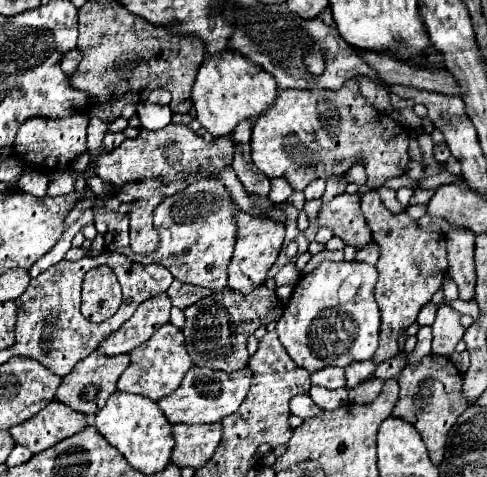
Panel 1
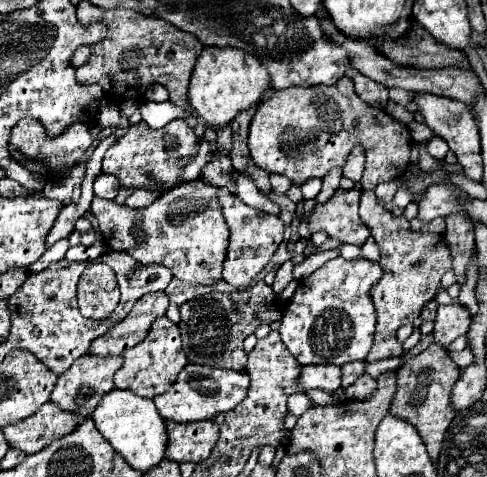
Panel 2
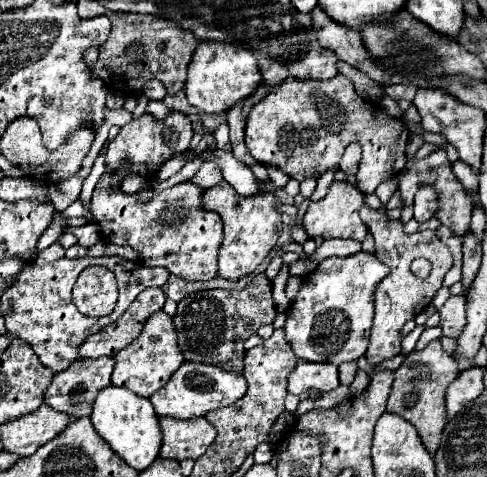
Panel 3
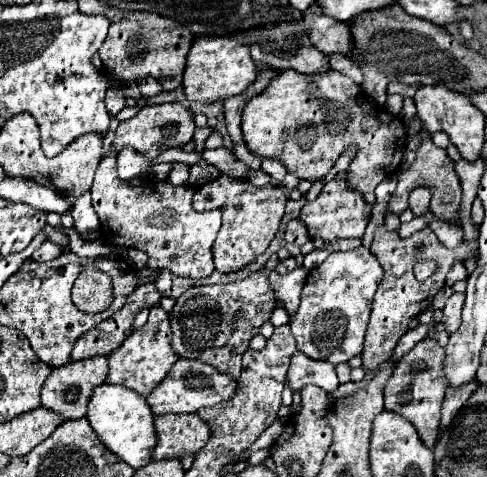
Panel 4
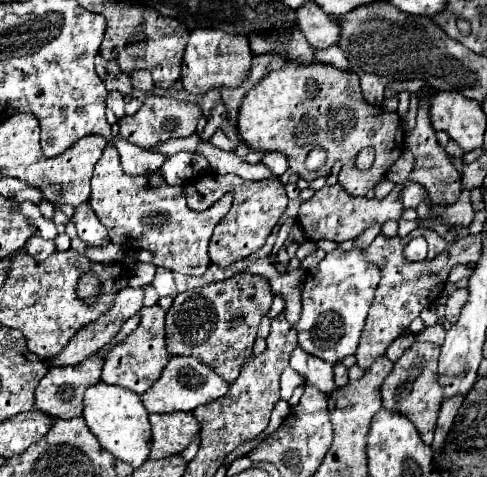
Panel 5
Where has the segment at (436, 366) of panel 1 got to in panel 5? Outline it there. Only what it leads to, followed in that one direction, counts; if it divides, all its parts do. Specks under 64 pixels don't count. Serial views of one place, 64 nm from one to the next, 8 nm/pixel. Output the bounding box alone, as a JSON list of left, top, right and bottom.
[380,342,444,444]

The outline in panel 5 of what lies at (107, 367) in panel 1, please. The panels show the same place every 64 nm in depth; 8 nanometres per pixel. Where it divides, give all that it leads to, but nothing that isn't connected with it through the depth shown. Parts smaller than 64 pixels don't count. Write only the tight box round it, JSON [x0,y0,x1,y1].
[34,356,104,418]

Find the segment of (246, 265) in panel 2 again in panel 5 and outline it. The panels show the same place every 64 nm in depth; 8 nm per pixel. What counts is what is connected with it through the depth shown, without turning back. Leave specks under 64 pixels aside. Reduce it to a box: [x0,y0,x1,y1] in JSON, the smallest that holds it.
[184,174,288,266]

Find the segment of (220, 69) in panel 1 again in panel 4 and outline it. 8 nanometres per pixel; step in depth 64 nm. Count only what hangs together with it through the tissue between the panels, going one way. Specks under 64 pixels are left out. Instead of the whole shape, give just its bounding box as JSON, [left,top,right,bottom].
[182,36,256,104]

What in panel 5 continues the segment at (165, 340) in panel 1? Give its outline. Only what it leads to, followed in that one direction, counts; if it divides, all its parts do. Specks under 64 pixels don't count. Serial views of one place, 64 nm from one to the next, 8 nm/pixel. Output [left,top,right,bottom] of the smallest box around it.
[102,304,170,394]

